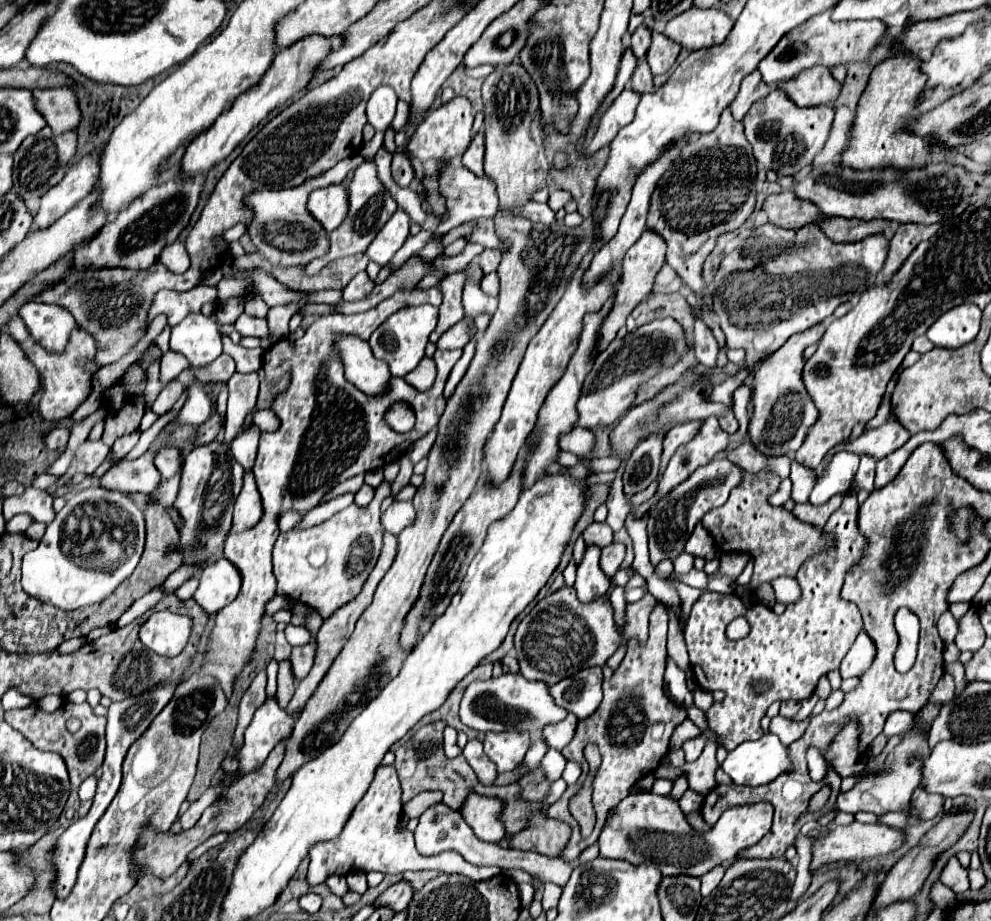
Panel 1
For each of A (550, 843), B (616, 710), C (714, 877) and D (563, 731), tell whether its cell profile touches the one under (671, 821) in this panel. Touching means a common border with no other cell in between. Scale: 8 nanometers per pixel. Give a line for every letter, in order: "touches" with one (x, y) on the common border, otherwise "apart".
A: apart
B: touches (607, 818)
C: touches (712, 868)
D: apart

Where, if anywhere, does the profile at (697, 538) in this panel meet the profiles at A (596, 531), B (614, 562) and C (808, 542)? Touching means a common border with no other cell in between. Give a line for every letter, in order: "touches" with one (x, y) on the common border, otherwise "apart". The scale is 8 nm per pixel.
A: apart
B: apart
C: touches (711, 536)

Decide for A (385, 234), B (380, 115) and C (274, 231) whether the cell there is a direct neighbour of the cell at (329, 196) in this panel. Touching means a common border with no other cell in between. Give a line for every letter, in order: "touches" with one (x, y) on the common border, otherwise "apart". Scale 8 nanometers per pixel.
A: apart
B: apart
C: touches (309, 211)

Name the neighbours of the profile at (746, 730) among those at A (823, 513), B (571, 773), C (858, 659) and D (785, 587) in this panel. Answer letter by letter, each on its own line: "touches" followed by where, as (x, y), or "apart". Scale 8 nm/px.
A: touches (834, 512)
B: apart
C: touches (848, 650)
D: touches (799, 590)

